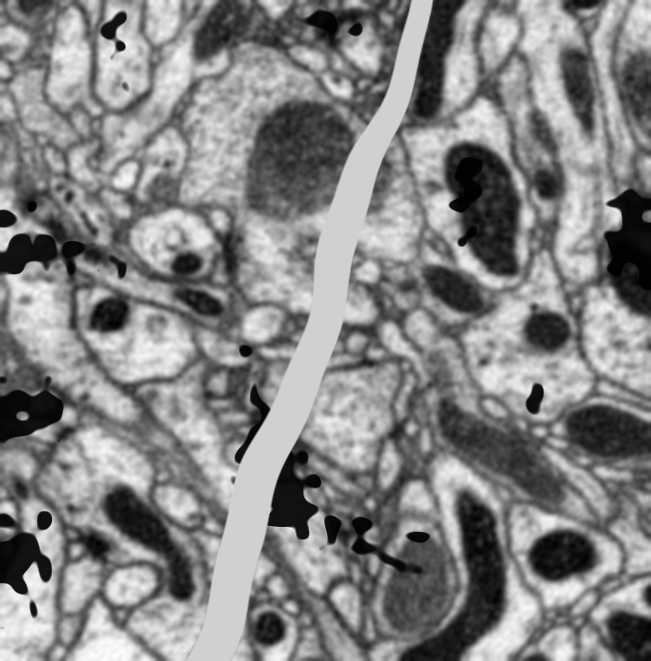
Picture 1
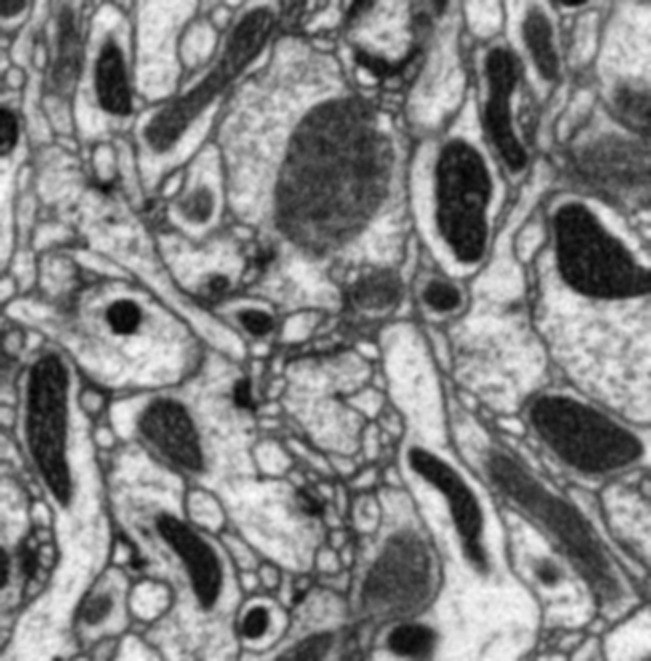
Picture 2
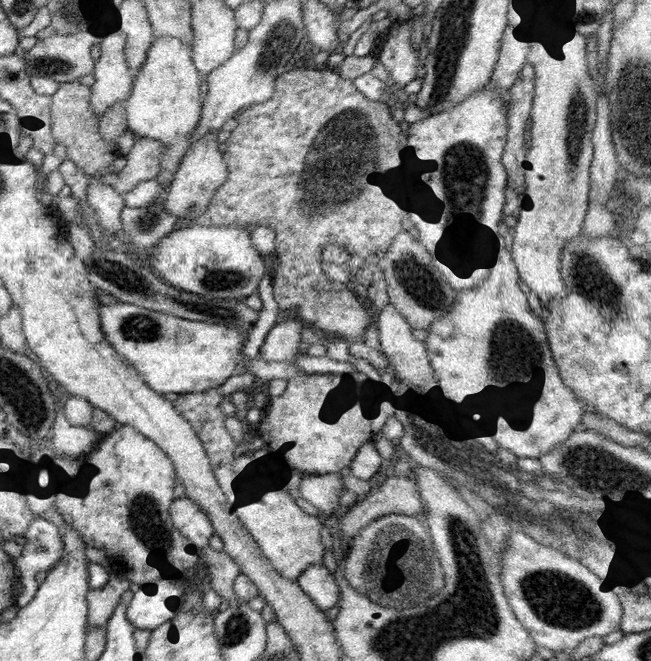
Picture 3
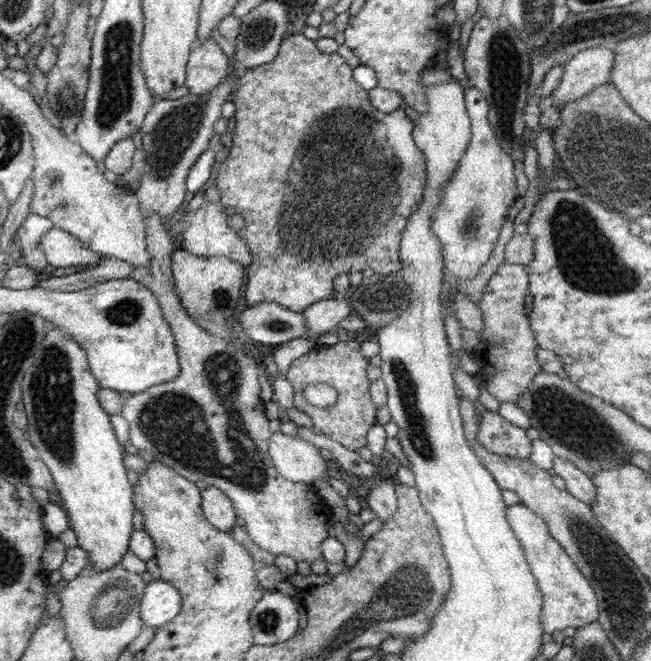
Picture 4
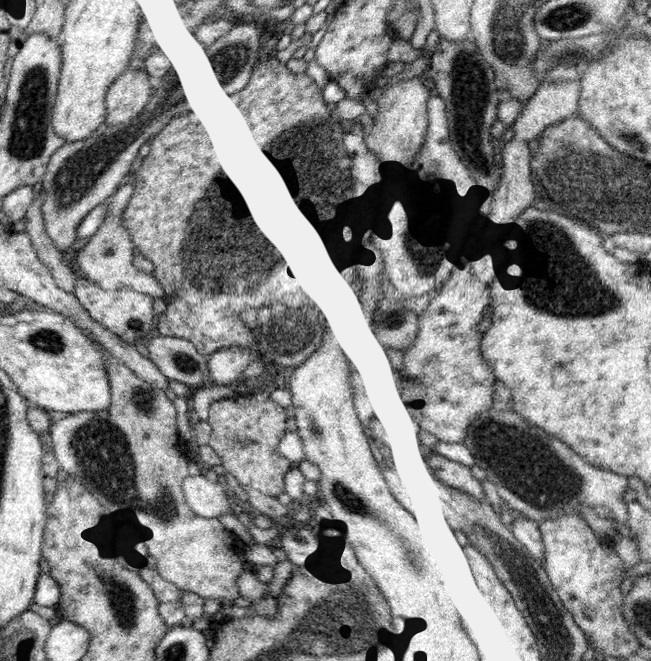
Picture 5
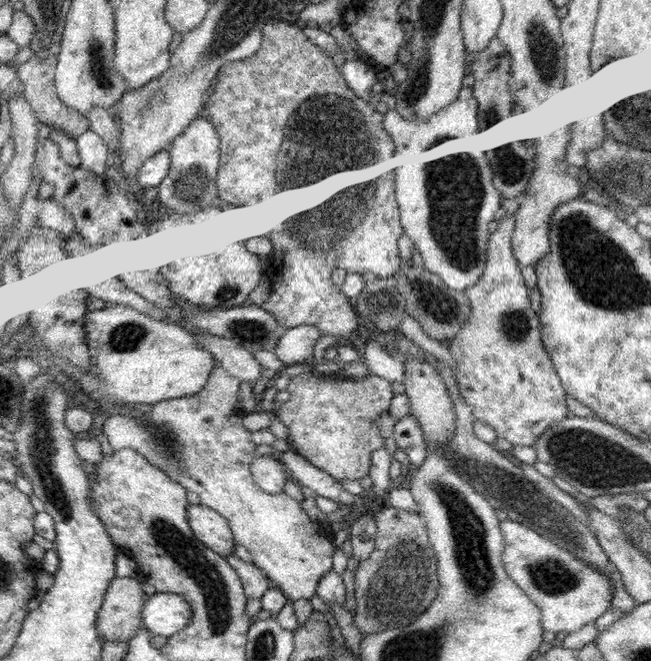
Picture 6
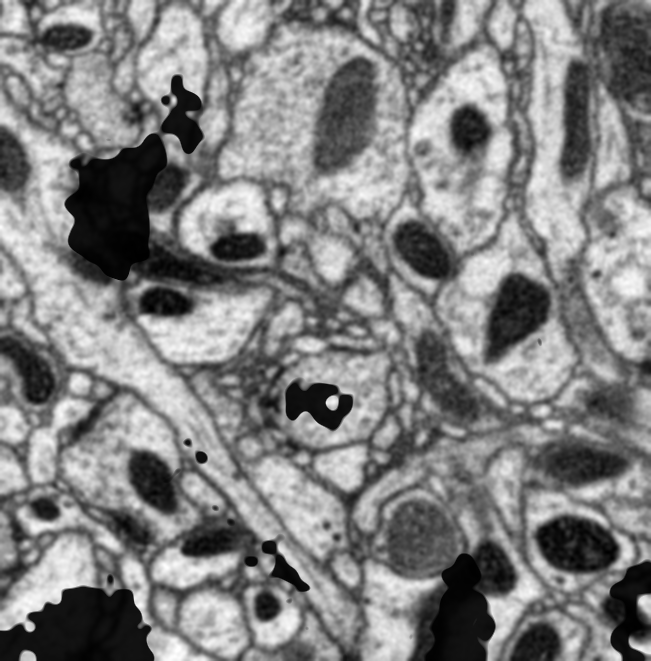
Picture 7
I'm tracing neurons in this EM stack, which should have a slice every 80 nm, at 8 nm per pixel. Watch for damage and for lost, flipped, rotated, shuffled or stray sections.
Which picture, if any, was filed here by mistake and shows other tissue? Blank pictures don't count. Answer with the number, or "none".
none

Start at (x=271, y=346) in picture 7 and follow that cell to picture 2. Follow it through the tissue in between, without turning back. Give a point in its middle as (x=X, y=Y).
(x=297, y=329)

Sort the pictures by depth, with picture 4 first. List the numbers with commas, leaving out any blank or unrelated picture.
4, 5, 2, 6, 1, 3, 7

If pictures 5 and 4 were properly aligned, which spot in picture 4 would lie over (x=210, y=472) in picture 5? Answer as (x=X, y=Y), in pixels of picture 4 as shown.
(x=289, y=431)

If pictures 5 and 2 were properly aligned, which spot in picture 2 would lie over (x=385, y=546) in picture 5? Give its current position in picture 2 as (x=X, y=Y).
(x=447, y=501)

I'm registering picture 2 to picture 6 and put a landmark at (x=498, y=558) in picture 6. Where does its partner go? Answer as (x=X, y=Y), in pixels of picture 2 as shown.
(x=492, y=548)

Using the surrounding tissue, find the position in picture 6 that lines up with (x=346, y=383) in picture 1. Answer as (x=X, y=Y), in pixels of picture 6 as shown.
(x=330, y=400)

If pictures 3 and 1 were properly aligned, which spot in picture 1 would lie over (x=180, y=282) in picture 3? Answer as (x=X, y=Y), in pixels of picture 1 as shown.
(x=151, y=265)

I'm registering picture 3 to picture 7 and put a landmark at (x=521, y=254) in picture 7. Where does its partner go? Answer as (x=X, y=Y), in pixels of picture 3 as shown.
(x=507, y=301)

